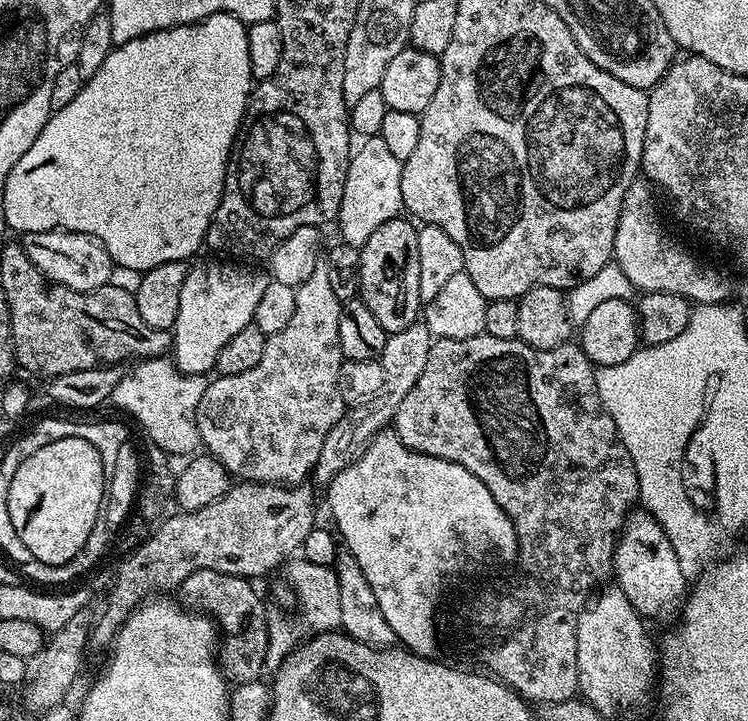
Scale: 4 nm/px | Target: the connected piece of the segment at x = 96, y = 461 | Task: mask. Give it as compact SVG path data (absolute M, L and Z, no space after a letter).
M61 438L44 445L42 449L27 458L11 479L9 510L18 537L22 538L23 545L33 554L34 560L52 567L70 562L82 550L90 530L94 527L105 489L102 458L99 457L98 450L83 438Z

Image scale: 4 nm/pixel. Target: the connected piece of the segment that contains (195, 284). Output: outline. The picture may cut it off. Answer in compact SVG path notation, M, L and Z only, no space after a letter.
M216 260L209 264L193 263L186 274L186 282L182 282L178 318L175 328L171 329L171 351L176 352L174 364L182 373L203 376L215 369L222 346L226 346L238 330L253 323L254 310L258 310L262 290L268 285L270 276L267 271L243 268L240 262L224 263L228 264L219 264Z

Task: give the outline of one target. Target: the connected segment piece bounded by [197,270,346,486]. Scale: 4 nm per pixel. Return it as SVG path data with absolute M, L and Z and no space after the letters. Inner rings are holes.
M317 271L313 279L302 282L296 289L294 314L283 330L268 337L258 366L237 376L217 375L216 381L207 385L197 406L200 443L207 455L222 462L233 477L254 484L295 486L305 483L315 473L322 442L326 442L326 434L334 430L346 411L342 394L338 394L338 370L342 359L338 342L341 303L330 287L327 271Z

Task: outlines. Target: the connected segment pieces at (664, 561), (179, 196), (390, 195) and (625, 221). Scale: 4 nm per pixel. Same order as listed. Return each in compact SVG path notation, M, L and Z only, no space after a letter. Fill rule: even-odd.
M633 510L628 513L620 535L616 537L616 549L612 559L614 584L621 588L626 598L633 604L634 610L643 618L668 620L679 613L686 598L686 578L666 538L666 530L647 510Z
M225 12L207 16L197 24L158 30L125 44L115 45L102 66L98 67L92 77L85 79L77 96L67 106L55 109L48 117L46 126L42 126L38 138L34 138L34 146L30 146L30 150L26 150L26 154L14 162L14 170L10 170L8 175L12 182L6 182L10 192L2 192L5 222L17 234L45 232L55 228L61 228L63 232L90 234L108 251L113 265L130 267L142 273L149 272L154 266L162 266L162 262L191 261L200 244L202 248L205 243L208 227L218 210L218 202L224 193L224 179L228 173L228 158L232 154L232 145L240 135L240 126L244 123L244 112L248 108L248 97L251 96L253 87L247 27L238 18Z
M369 136L353 151L344 179L342 206L338 217L339 239L355 248L363 248L366 238L384 222L397 219L404 212L402 202L402 170L404 165L379 136Z
M634 183L630 190L626 190L614 238L615 263L628 276L633 289L641 293L678 294L691 300L693 305L725 303L731 297L728 296L732 292L731 282L718 269L699 264L674 237L668 236L659 214L656 213L656 204L652 201L653 189L643 183Z

